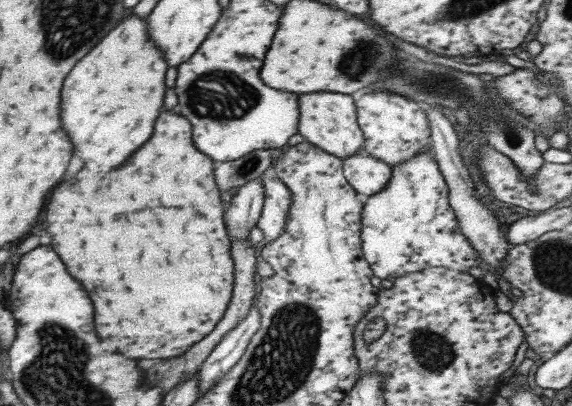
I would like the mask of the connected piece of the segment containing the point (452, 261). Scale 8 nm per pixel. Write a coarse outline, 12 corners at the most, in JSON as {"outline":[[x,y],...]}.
{"outline":[[428,152],[360,216],[382,282],[484,264]]}

